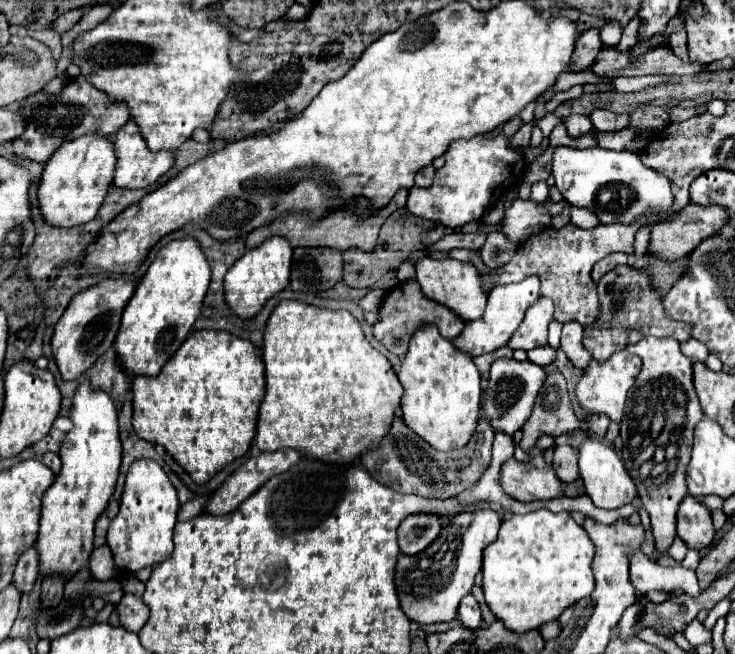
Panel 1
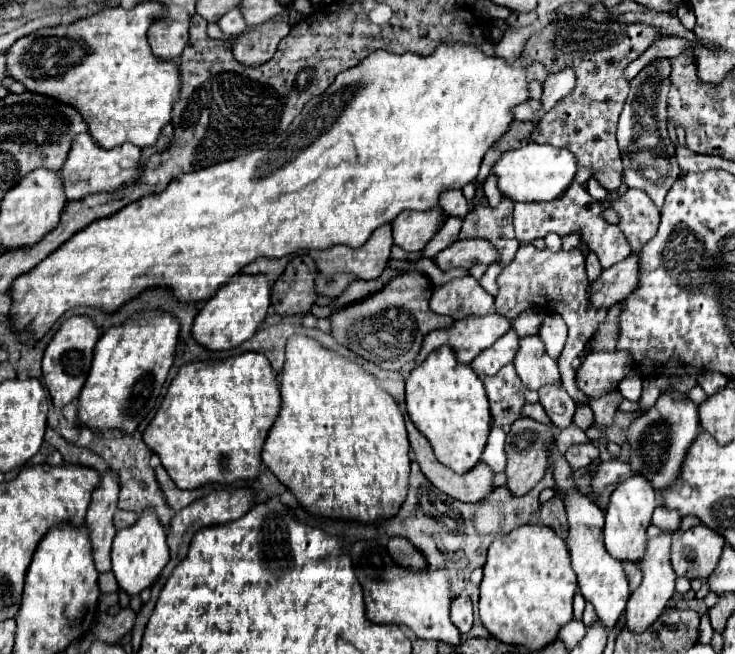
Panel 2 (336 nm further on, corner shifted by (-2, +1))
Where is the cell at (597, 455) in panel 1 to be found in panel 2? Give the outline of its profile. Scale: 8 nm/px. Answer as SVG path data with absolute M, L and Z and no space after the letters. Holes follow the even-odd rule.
M632 476L618 484L618 488L610 496L610 504L606 510L606 526L604 526L604 538L606 538L606 550L614 554L620 562L642 562L646 554L646 530L652 524L652 512L658 506L656 502L656 490L646 482L642 476Z

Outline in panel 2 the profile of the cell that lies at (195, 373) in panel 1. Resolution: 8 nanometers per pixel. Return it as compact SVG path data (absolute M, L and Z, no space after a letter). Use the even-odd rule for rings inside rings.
M244 352L224 360L202 360L184 364L178 376L172 380L160 410L156 412L154 420L148 424L142 436L150 450L160 456L162 466L178 488L194 490L208 482L234 484L238 480L258 478L262 466L260 452L278 412L280 386L276 380L276 372L272 370L264 354Z

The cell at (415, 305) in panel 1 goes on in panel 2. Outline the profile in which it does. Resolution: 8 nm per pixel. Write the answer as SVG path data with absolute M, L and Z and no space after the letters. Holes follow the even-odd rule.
M422 272L398 276L384 290L330 314L330 334L340 346L368 362L374 362L382 370L402 370L418 356L428 332L448 328L454 322L450 316L438 316L428 308L432 292L434 286Z

